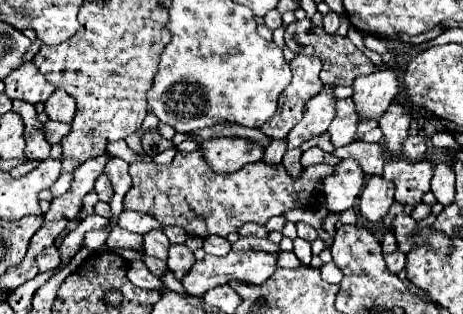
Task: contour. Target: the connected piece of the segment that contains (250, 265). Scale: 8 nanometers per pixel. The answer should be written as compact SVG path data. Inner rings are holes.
M247 250L247 252L229 252L227 256L205 256L201 262L195 262L191 272L181 280L185 290L193 296L203 296L209 288L227 284L229 280L239 282L251 282L251 284L263 284L271 274L277 270L277 254L267 254L261 250Z

